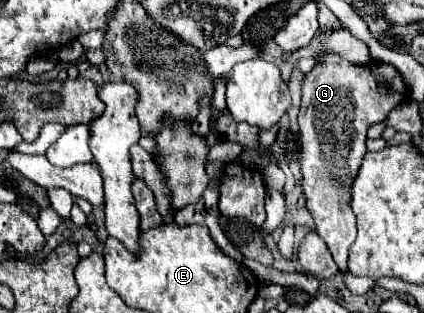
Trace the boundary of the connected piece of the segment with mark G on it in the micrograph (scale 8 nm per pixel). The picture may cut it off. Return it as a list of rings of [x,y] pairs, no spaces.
[[[333,53],[317,55],[317,65],[301,81],[301,109],[297,115],[301,133],[301,185],[307,197],[307,209],[315,221],[315,231],[327,243],[341,271],[347,269],[347,251],[357,235],[349,205],[349,187],[367,153],[367,129],[385,121],[405,99],[407,85],[393,65],[359,65]]]

